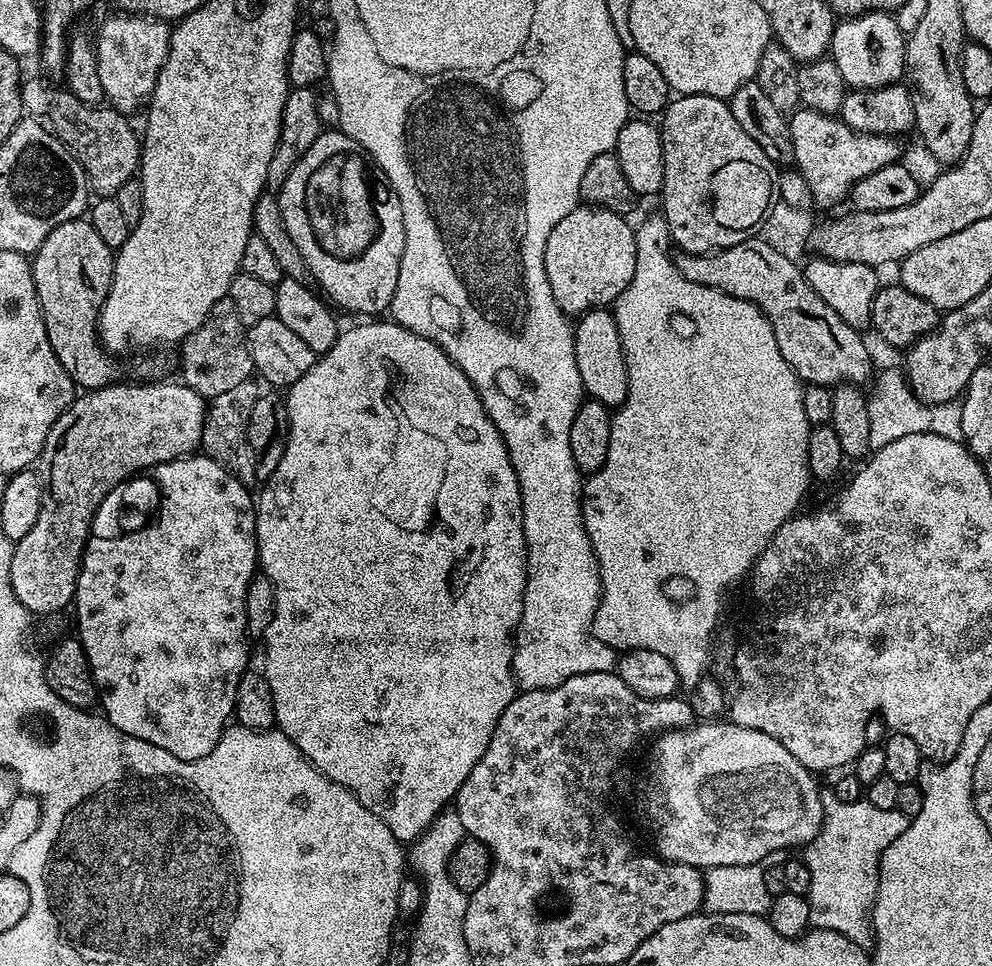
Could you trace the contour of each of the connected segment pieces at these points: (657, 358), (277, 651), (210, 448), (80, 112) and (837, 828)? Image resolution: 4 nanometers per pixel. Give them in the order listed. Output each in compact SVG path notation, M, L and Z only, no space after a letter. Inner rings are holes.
M656 214L649 220L644 220L634 228L636 234L636 269L634 270L634 278L630 278L630 286L626 286L626 290L622 290L622 294L616 299L614 305L614 315L616 317L616 325L618 326L618 334L622 342L622 350L624 351L624 361L626 362L626 370L628 371L628 393L626 394L626 402L615 409L612 416L612 429L610 430L610 446L606 454L606 462L597 472L591 473L583 481L582 484L582 507L584 509L584 528L588 532L588 537L592 543L592 549L596 555L596 561L600 563L600 605L596 611L596 617L592 623L592 632L606 646L617 650L627 650L629 648L645 648L646 650L654 650L654 654L662 654L662 658L670 658L670 662L676 668L681 681L692 684L697 683L703 675L702 668L708 664L708 639L712 636L712 631L716 628L716 623L720 620L720 607L724 604L724 591L731 586L735 580L740 580L749 575L752 571L752 565L755 564L757 558L766 550L766 546L772 543L774 534L780 527L792 519L796 508L804 500L804 495L808 492L808 484L810 485L810 473L808 470L808 434L810 425L806 418L806 409L802 407L802 394L804 388L802 381L786 362L786 358L782 358L782 350L778 350L778 338L774 338L774 330L769 320L764 317L762 310L758 306L754 306L750 302L746 302L742 298L734 298L730 294L720 292L717 288L710 286L702 286L698 282L690 282L676 268L673 257L668 257L668 248L670 249L670 237L668 235L668 223L665 222L663 215Z
M380 322L360 323L364 324L358 325L357 328L348 328L345 332L343 329L337 335L331 350L323 353L317 359L316 365L310 370L306 370L306 374L302 374L302 378L298 378L298 382L294 382L291 388L287 389L288 431L283 443L284 453L271 476L263 481L261 488L264 489L261 490L260 496L258 492L256 555L263 575L268 577L268 581L271 582L274 590L274 618L262 637L262 643L264 643L262 675L270 686L270 694L274 698L275 727L292 739L294 746L298 746L300 753L319 772L326 774L334 782L338 782L346 790L355 794L358 802L362 802L362 806L366 806L366 810L378 814L378 818L382 818L382 822L386 822L386 826L390 826L390 834L394 834L396 840L415 842L427 830L430 822L434 822L438 813L445 811L446 806L455 801L462 782L466 782L466 778L470 778L470 770L474 770L474 766L478 766L482 754L486 754L486 750L490 746L490 738L496 729L496 723L502 718L506 706L510 706L510 702L518 695L516 678L512 675L512 646L514 643L513 636L516 627L520 625L522 610L524 609L524 591L528 577L528 547L524 541L518 474L510 462L510 454L506 450L504 440L498 434L494 422L486 414L470 378L466 378L466 374L462 374L460 367L433 340L427 340L424 336L413 332L411 328L403 328L402 325L395 322L387 322L388 324L376 324ZM400 472L404 472L404 476L408 476L408 484L416 484L416 488L420 488L420 496L424 496L424 488L428 488L428 492L432 492L432 488L436 488L436 480L440 480L440 496L436 496L436 504L432 504L432 508L436 508L436 520L440 520L440 524L448 524L448 528L456 528L456 532L428 532L428 536L424 536L424 532L384 532L384 524L388 524L388 520L384 520L384 516L376 516L376 512L372 512L372 504L368 504L368 496L388 496L388 492L392 492L392 484L396 484L396 480L388 480L388 476L400 476Z
M249 378L238 382L238 386L226 390L226 394L211 397L206 408L204 430L200 439L203 455L218 462L218 466L225 468L231 476L238 478L238 482L242 482L246 486L257 483L256 455L252 453L252 447L248 441L250 410L254 410L254 402L258 395L255 383L257 384L255 379Z
M25 79L20 86L21 106L31 119L37 120L70 150L88 179L88 187L97 197L115 197L128 180L140 171L141 137L132 129L125 113L111 106L97 106L74 98L67 87L55 88L44 80Z
M828 796L828 828L820 827L820 831L824 834L824 840L820 840L820 848L816 848L816 856L812 856L812 864L816 864L816 892L808 892L808 905L810 906L810 925L813 929L830 929L835 933L840 933L844 937L849 938L860 948L869 949L873 942L872 935L872 911L874 910L874 902L876 901L876 883L880 881L880 859L886 850L886 846L890 846L890 842L894 842L894 838L898 838L908 828L909 817L903 816L899 807L894 810L878 810L878 806L870 806L870 802L866 798L855 800L854 802L842 802L837 796Z

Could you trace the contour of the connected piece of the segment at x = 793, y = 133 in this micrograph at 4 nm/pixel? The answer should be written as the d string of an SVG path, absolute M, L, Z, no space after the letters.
M797 107L788 121L790 138L794 142L794 168L800 173L808 187L811 203L821 204L824 208L832 208L839 200L849 199L852 187L857 180L866 178L866 174L874 174L874 170L882 170L882 166L895 164L901 159L899 139L890 136L875 136L865 132L856 132L846 126L843 120L827 112L816 112L813 108Z

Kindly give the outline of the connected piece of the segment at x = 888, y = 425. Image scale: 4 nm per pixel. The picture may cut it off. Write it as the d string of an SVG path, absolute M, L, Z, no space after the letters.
M903 371L884 372L877 375L876 389L868 396L868 414L870 418L870 442L872 448L890 446L898 438L908 434L934 434L942 438L960 440L962 437L962 410L960 404L923 404L909 386Z

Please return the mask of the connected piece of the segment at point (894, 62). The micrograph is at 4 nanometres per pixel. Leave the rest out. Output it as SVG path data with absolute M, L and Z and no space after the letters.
M864 12L861 16L850 16L837 23L832 31L830 58L838 66L849 89L881 88L897 83L905 75L905 47L906 36L897 26L895 15Z

